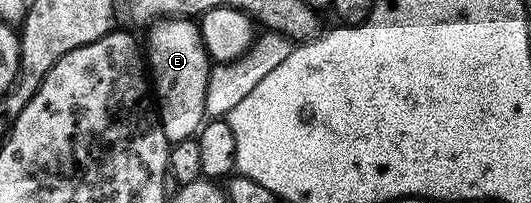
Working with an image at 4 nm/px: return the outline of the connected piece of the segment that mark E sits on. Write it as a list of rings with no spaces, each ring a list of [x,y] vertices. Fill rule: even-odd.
[[[163,18],[149,29],[150,45],[145,45],[144,52],[148,57],[148,72],[152,77],[152,92],[156,97],[156,111],[162,122],[164,134],[171,144],[181,140],[197,137],[199,128],[207,119],[205,108],[205,90],[208,88],[209,74],[212,67],[210,56],[202,44],[202,33],[199,25],[190,18]]]

